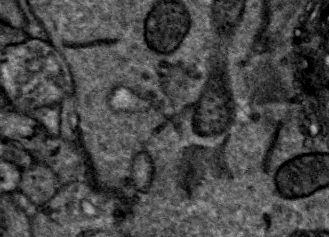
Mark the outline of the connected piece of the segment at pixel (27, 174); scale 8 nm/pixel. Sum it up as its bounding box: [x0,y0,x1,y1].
[18,162,60,207]

